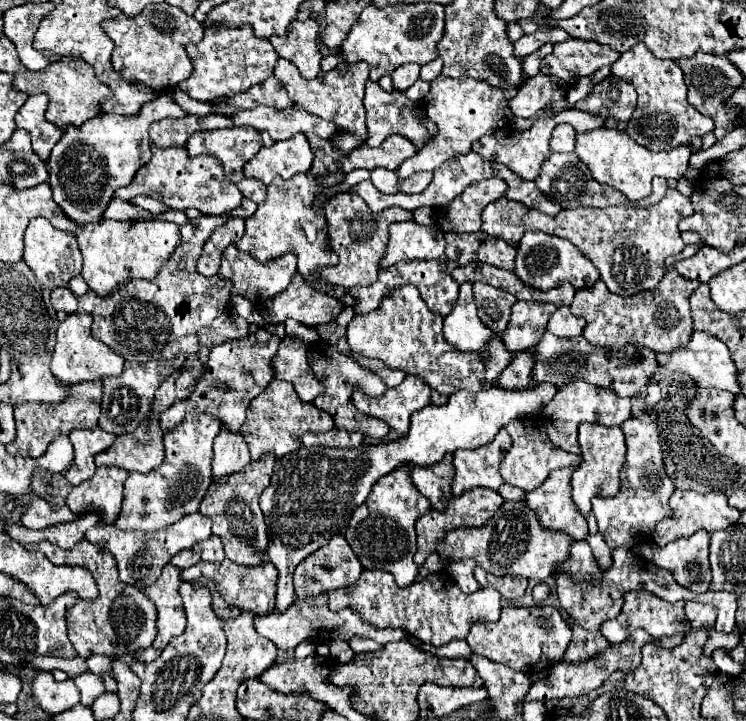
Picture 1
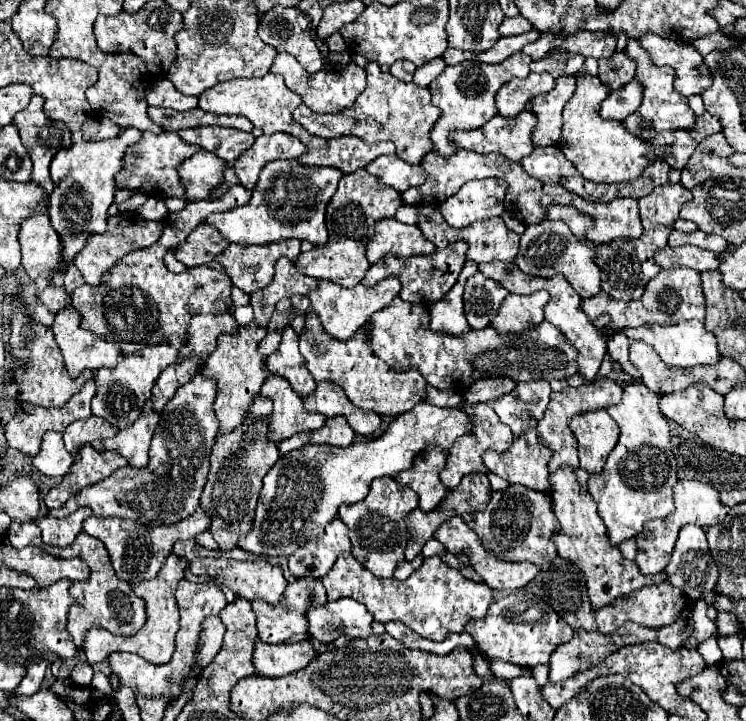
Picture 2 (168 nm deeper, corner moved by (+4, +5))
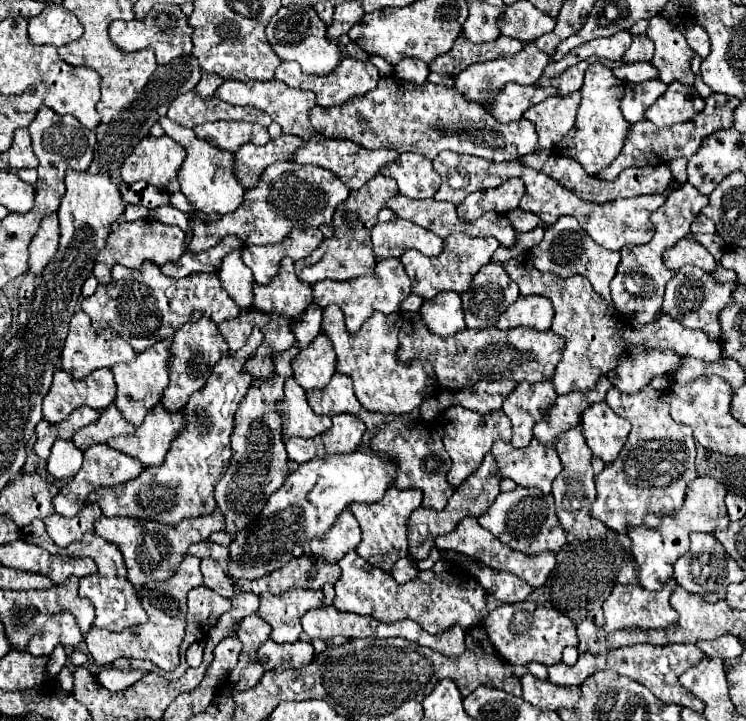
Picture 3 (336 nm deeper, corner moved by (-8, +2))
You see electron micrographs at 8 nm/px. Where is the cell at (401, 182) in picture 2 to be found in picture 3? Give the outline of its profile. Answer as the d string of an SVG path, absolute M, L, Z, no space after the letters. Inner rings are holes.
M402 153L396 161L380 169L382 175L390 175L398 183L398 191L410 199L434 197L442 179L434 171L432 161L416 153Z

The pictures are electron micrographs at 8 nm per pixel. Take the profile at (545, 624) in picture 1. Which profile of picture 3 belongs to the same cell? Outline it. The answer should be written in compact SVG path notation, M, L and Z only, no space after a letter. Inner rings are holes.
M532 601L500 605L482 619L482 625L496 651L508 663L516 663L516 665L528 665L536 661L546 667L552 667L556 665L556 661L562 659L564 647L578 645L576 625L566 615L562 615L556 609L546 609L544 605L536 605Z

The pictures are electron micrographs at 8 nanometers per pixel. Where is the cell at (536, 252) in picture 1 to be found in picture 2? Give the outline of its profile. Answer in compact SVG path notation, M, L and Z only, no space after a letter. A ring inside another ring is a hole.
M544 220L536 226L526 226L526 232L520 236L520 252L516 256L516 264L522 272L532 274L532 276L558 276L562 274L564 278L568 278L568 282L574 286L574 290L582 296L582 298L592 298L600 292L600 268L596 264L596 246L590 246L588 242L576 238L572 234L572 230L566 226L566 222L562 220Z

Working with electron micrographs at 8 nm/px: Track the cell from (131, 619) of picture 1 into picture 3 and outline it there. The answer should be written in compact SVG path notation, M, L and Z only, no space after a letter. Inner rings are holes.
M34 521L30 523L28 527L22 529L22 539L24 541L30 541L34 545L40 545L44 549L48 549L50 553L56 553L56 555L68 555L68 557L92 557L98 565L98 571L90 577L84 577L80 579L80 595L82 597L88 597L94 607L96 607L96 619L94 619L94 625L96 627L102 627L102 629L108 629L108 631L124 631L128 627L134 627L134 625L142 625L146 621L146 613L144 613L144 607L140 605L140 599L138 599L138 593L136 589L132 587L132 583L126 579L126 565L124 565L124 559L122 559L122 553L116 549L116 545L104 541L100 535L96 533L88 533L84 535L82 541L76 541L72 543L70 547L66 549L60 549L56 547L50 537L46 535L44 531L44 525L42 521Z

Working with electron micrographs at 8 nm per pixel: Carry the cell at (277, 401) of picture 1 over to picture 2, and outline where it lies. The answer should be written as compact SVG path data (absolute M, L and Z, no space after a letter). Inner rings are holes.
M274 374L268 376L260 392L264 396L272 398L272 402L274 402L268 438L276 444L298 432L318 430L326 420L326 416L310 414L310 412L302 410L304 408L302 398L292 390L292 386L288 384L286 378L280 378Z

